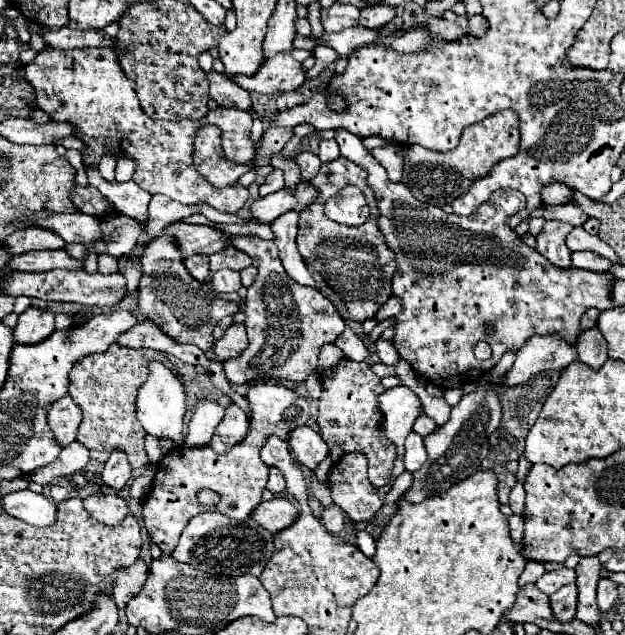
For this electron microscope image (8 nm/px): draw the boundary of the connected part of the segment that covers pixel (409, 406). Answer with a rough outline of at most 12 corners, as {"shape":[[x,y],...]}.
{"shape":[[405,385],[383,391],[383,433],[397,449],[393,477],[405,471],[403,441],[421,401]]}

